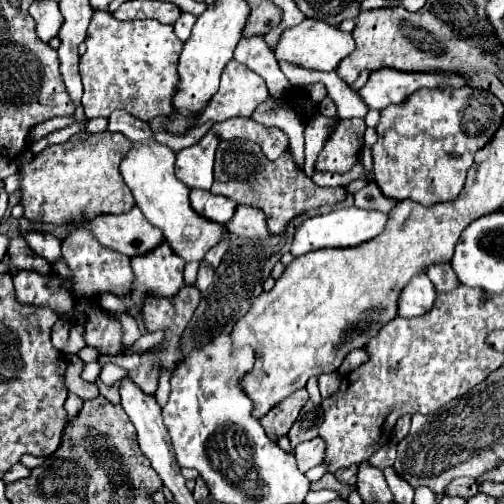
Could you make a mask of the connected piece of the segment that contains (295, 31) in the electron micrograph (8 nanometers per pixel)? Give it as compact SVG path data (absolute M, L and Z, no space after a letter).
M304 18L298 26L282 30L282 34L276 42L276 48L274 48L274 56L276 56L276 60L286 60L286 62L298 64L302 68L332 72L340 64L340 60L346 58L352 50L354 50L354 40L350 34L338 30L336 26L328 26L326 22Z

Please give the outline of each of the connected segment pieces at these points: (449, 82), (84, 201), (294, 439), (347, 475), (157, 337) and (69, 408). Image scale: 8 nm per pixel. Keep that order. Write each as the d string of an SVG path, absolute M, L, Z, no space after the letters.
M380 68L370 72L366 86L360 96L370 108L384 110L390 104L398 104L420 88L440 88L466 86L468 80L460 74L436 74L436 72L402 72L392 68Z
M108 130L100 134L90 132L78 132L64 144L54 144L44 148L30 164L24 164L22 170L22 206L24 216L32 222L52 222L52 224L68 224L72 218L78 218L80 214L88 214L90 218L98 214L122 214L134 208L134 198L130 188L124 184L124 178L120 174L120 162L124 160L124 154L132 148L132 142L124 138L124 134L112 134Z
M306 402L306 406L300 412L302 416L294 422L294 426L288 432L288 440L292 444L292 448L300 442L306 442L314 436L318 436L318 428L322 424L322 408L316 406L314 402Z
M350 466L350 468L344 468L344 470L336 470L336 478L344 484L354 484L356 482L356 474L358 474L358 466Z
M157 331L142 335L128 350L128 354L133 354L138 351L144 351L158 346L164 339L164 332Z
M71 392L68 393L68 397L64 404L64 408L67 412L67 422L62 431L62 434L66 426L68 426L68 422L70 422L70 420L74 418L74 416L76 416L76 414L78 414L78 412L80 411L80 408L82 407L83 402L84 401L80 397L76 396L76 394Z

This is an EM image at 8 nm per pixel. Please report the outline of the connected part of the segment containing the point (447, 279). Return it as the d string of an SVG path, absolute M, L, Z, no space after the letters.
M436 264L436 266L430 266L426 276L432 280L432 284L436 286L438 292L448 292L448 290L454 290L456 286L460 286L454 270L450 264Z

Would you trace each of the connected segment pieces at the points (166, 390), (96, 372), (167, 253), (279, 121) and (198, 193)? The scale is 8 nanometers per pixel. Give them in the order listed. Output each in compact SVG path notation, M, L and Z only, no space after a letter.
M160 370L160 380L158 380L158 390L156 390L156 400L160 402L160 406L164 406L168 402L168 394L170 394L170 376L172 374L164 374L164 370Z
M94 360L94 362L90 362L90 364L84 366L82 378L84 378L86 382L96 382L98 376L100 376L100 370L102 370L102 362L100 362L100 360Z
M162 242L152 250L152 254L140 254L132 258L132 270L136 274L132 286L132 300L136 306L142 306L144 294L174 296L184 284L182 270L184 260L172 254L172 248Z
M268 98L254 110L252 120L264 126L280 128L290 140L290 150L294 150L296 162L300 166L304 164L304 120L300 120L292 108L276 98Z
M192 190L190 192L190 206L204 218L226 224L232 218L232 214L236 212L238 204L232 202L230 198L210 194L210 190Z

